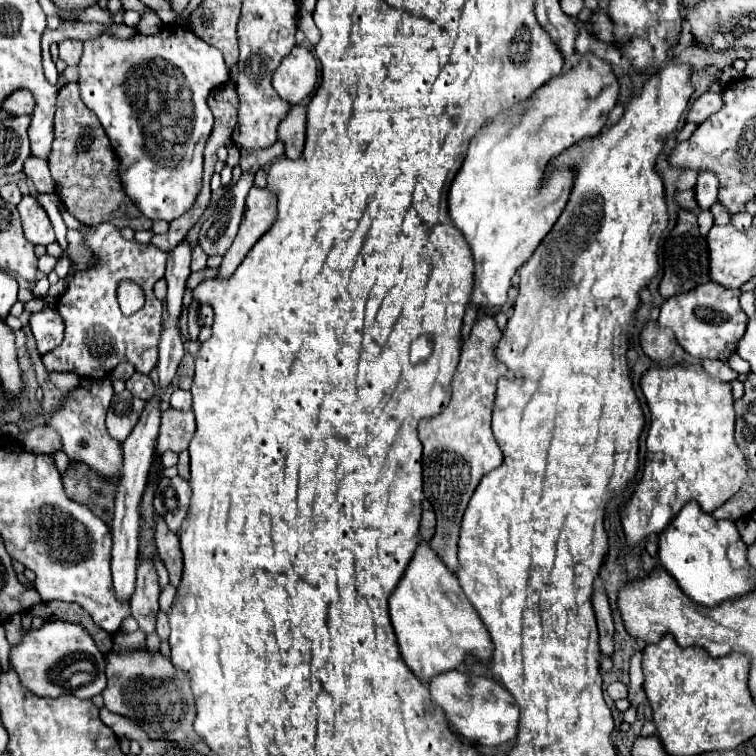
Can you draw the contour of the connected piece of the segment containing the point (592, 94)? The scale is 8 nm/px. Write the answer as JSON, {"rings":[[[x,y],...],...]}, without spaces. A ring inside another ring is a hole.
{"rings":[[[585,54],[581,64],[575,66],[571,74],[555,76],[551,82],[547,82],[547,86],[543,86],[543,90],[533,94],[531,102],[527,102],[527,114],[519,114],[519,118],[511,118],[511,122],[507,122],[507,118],[497,118],[491,122],[491,126],[487,126],[487,130],[481,130],[471,140],[467,158],[449,190],[449,216],[473,254],[475,286],[469,302],[473,308],[505,304],[511,288],[511,276],[515,276],[521,262],[531,258],[539,242],[551,230],[555,218],[559,218],[563,212],[567,194],[571,190],[571,174],[567,174],[567,170],[555,170],[549,180],[541,180],[547,164],[585,136],[599,134],[617,102],[617,92],[619,84],[611,66],[597,56]]]}

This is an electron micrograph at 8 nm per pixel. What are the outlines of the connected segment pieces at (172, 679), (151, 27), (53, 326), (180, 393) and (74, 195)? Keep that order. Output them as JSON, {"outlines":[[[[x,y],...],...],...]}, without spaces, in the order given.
{"outlines":[[[[147,650],[125,654],[111,652],[105,660],[105,674],[105,708],[115,714],[137,720],[153,740],[199,740],[199,736],[193,732],[195,702],[191,686],[187,682],[187,676],[179,674],[179,670],[175,670],[175,666],[167,658],[163,658],[161,654],[149,654]]],[[[143,14],[141,16],[141,22],[137,24],[137,30],[141,32],[141,34],[157,34],[159,32],[159,28],[161,28],[161,20],[159,20],[159,16],[157,14]]],[[[43,310],[39,314],[31,314],[29,326],[41,356],[57,348],[63,340],[63,320],[57,310]]],[[[177,388],[171,396],[171,406],[175,410],[191,410],[191,392],[185,392],[185,390]]],[[[65,84],[57,96],[55,140],[49,158],[55,192],[81,224],[111,222],[113,226],[131,226],[133,230],[151,230],[151,220],[145,218],[135,202],[125,194],[119,176],[119,160],[109,144],[109,138],[97,116],[83,106],[77,84]]]]}

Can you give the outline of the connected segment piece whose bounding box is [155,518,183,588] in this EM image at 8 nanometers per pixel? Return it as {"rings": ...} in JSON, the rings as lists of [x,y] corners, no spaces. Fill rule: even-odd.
{"rings":[[[159,518],[155,526],[155,546],[157,546],[159,558],[165,562],[169,570],[171,586],[177,588],[181,582],[181,574],[183,574],[183,552],[179,546],[179,536],[167,530],[167,524],[163,522],[163,518]]]}

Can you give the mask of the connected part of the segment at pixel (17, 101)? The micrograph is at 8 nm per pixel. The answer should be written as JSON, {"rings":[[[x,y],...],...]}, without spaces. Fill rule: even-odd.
{"rings":[[[17,90],[15,94],[11,94],[11,98],[7,98],[7,100],[3,102],[1,108],[7,110],[11,116],[23,116],[23,114],[31,114],[33,104],[35,104],[35,100],[33,100],[31,92],[27,92],[27,90]]]}

